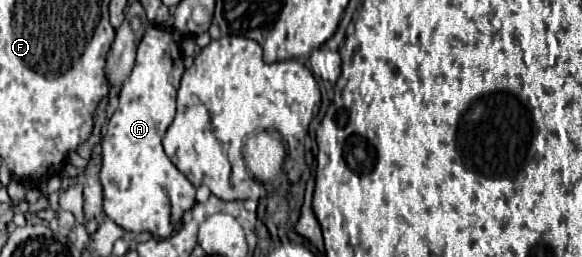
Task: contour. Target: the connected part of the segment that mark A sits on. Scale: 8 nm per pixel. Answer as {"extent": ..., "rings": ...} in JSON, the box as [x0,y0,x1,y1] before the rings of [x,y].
{"extent":[101,24,195,238],"rings":[[[151,24],[137,48],[135,66],[121,88],[119,106],[113,112],[107,134],[101,142],[103,146],[103,168],[101,168],[101,184],[103,184],[103,212],[123,230],[131,232],[149,232],[159,238],[167,238],[173,234],[183,214],[195,204],[195,186],[177,170],[177,166],[167,158],[161,144],[161,134],[175,118],[175,96],[185,72],[181,48],[171,32]]]}

